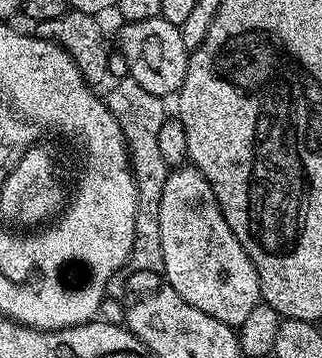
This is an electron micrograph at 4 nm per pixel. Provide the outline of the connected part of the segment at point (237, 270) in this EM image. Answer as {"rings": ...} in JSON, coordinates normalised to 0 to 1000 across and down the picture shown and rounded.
{"rings":[[[596,461],[547,466],[525,480],[497,553],[494,623],[500,693],[509,701],[503,768],[512,788],[537,813],[559,818],[584,852],[609,852],[621,874],[646,874],[646,885],[671,885],[671,897],[696,897],[711,913],[736,919],[811,838],[801,757],[748,690],[733,651],[708,640],[708,617],[696,617],[671,539],[658,539],[658,517],[634,483]]]}

